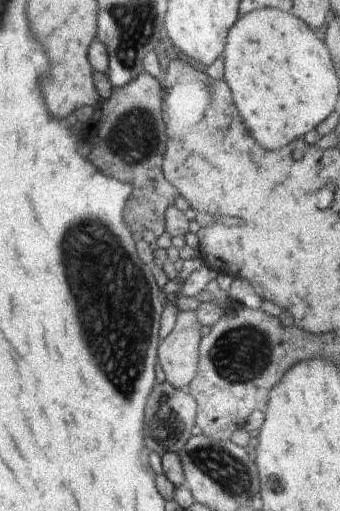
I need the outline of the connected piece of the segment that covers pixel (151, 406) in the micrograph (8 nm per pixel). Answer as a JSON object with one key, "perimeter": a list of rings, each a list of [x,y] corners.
{"perimeter":[[[168,381],[154,384],[148,394],[148,400],[146,400],[144,422],[142,422],[144,446],[159,455],[166,452],[178,454],[186,442],[192,438],[196,415],[197,402],[186,389],[174,388]]]}

